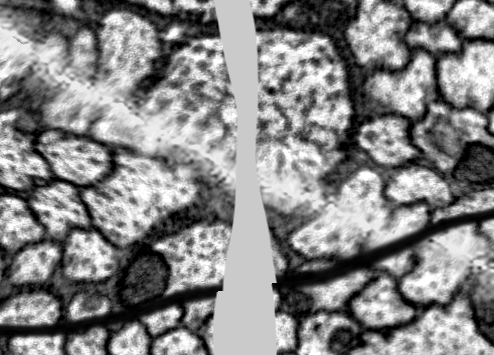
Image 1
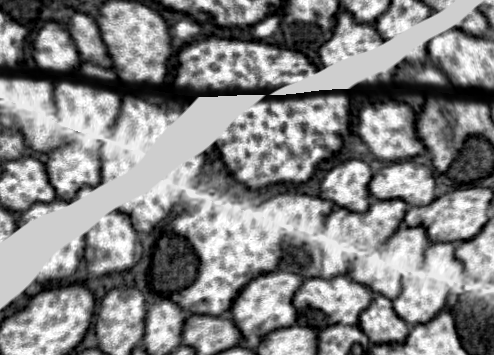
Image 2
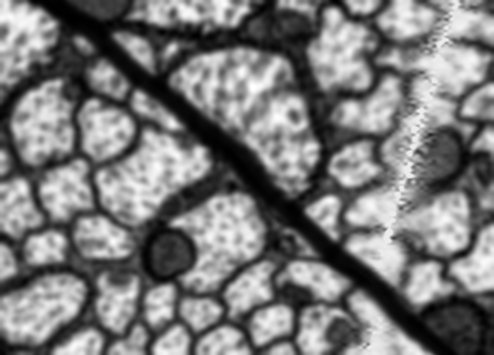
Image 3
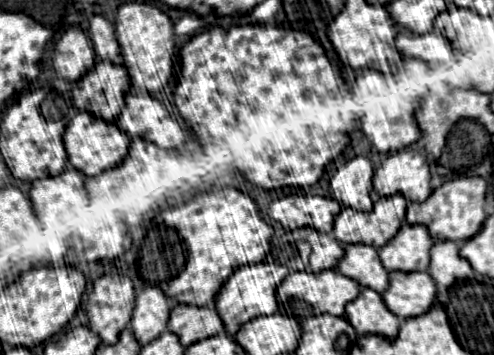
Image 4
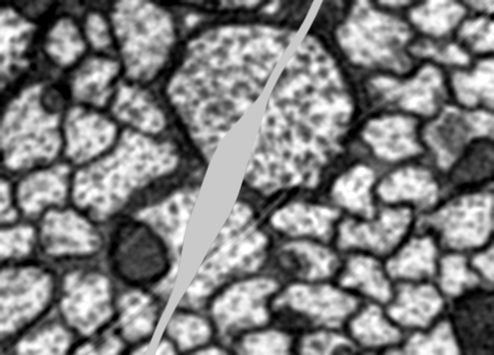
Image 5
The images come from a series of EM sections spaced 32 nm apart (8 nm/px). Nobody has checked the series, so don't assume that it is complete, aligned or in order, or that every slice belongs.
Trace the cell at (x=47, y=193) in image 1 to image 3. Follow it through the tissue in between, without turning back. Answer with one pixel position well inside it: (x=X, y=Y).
(x=64, y=192)

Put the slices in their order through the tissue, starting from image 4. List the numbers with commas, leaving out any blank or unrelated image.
4, 2, 5, 1, 3

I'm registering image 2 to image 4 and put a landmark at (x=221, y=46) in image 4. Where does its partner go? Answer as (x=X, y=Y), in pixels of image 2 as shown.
(x=220, y=57)

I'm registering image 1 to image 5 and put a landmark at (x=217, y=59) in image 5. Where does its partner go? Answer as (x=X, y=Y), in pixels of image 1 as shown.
(x=201, y=69)

